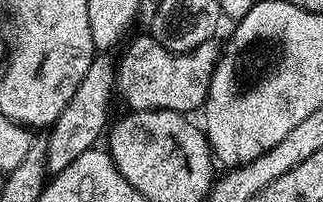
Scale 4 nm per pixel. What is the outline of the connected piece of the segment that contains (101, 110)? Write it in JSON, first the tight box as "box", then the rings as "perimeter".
{"box":[44,56,117,175],"perimeter":[[[109,56],[94,57],[91,68],[87,68],[87,76],[83,76],[83,80],[79,80],[79,88],[75,88],[75,96],[67,100],[67,108],[63,108],[63,112],[59,112],[53,125],[48,127],[49,142],[44,143],[44,148],[45,169],[50,175],[63,172],[67,164],[79,160],[83,152],[94,149],[100,138],[102,141],[111,122],[109,105],[112,104],[113,98],[115,99],[116,84],[117,71],[114,59],[109,59]]]}

